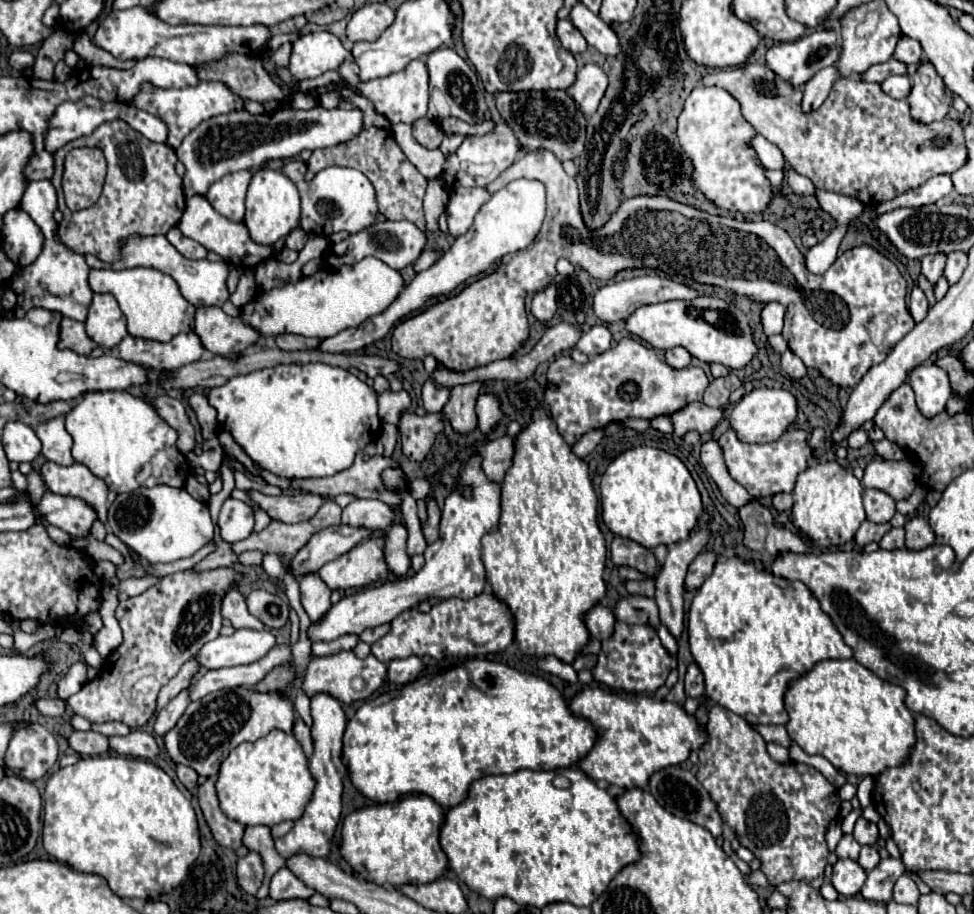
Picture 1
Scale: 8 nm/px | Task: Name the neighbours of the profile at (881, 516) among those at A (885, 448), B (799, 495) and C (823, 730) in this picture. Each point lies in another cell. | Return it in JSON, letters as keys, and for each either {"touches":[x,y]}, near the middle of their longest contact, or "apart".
{"A":"apart","B":{"touches":[863,504]},"C":"apart"}

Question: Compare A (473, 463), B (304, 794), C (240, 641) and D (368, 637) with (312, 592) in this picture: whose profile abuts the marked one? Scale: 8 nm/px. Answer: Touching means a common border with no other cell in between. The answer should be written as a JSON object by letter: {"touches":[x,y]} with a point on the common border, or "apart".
{"A":{"touches":[324,614]},"B":"apart","C":"apart","D":"apart"}

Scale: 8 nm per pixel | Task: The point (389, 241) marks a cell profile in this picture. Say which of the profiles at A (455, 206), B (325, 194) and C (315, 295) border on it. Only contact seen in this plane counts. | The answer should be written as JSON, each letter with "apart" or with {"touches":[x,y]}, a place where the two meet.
{"A":"apart","B":{"touches":[362,228]},"C":{"touches":[363,259]}}

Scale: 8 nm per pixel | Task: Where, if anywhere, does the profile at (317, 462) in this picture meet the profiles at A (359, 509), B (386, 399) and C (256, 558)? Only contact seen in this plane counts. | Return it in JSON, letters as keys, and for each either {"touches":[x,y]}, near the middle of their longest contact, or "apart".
{"A":"apart","B":{"touches":[378,410]},"C":"apart"}

